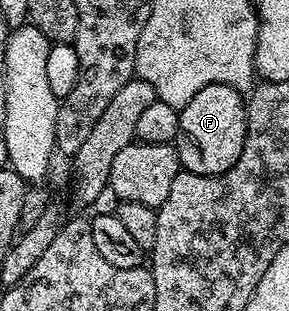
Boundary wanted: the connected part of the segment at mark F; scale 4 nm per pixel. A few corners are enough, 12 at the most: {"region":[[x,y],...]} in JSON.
{"region":[[205,87],[179,110],[179,164],[215,177],[245,147],[244,94]]}

